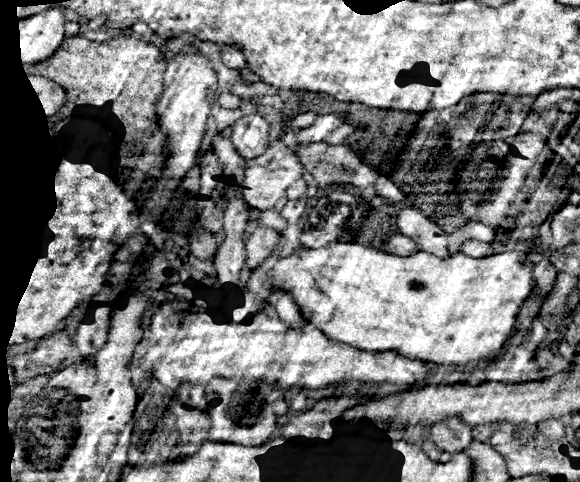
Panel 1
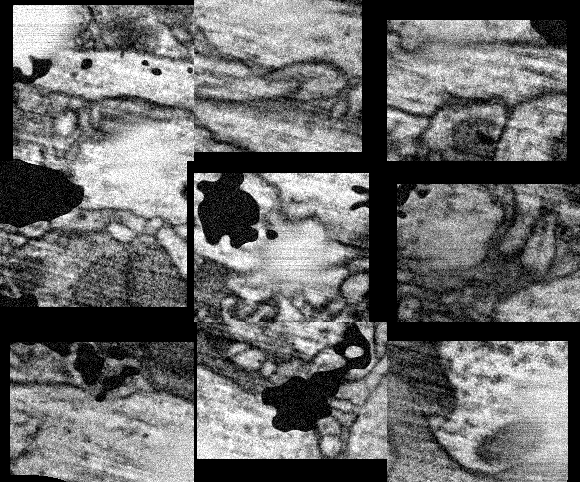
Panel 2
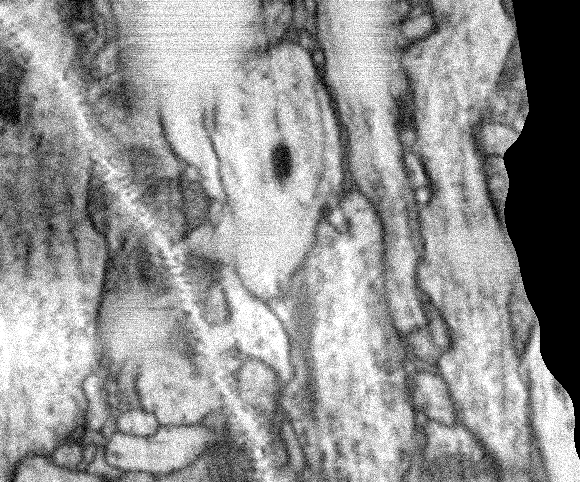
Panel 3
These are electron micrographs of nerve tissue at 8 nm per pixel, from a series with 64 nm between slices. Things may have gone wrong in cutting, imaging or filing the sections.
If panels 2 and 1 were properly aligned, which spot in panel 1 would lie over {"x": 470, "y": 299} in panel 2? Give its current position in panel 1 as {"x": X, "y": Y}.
{"x": 149, "y": 277}

